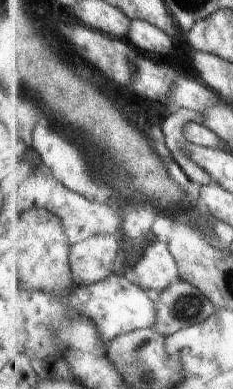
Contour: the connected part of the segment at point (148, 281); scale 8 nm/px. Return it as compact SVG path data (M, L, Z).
M154 239L135 266L137 284L155 295L181 281L181 269L170 243Z

